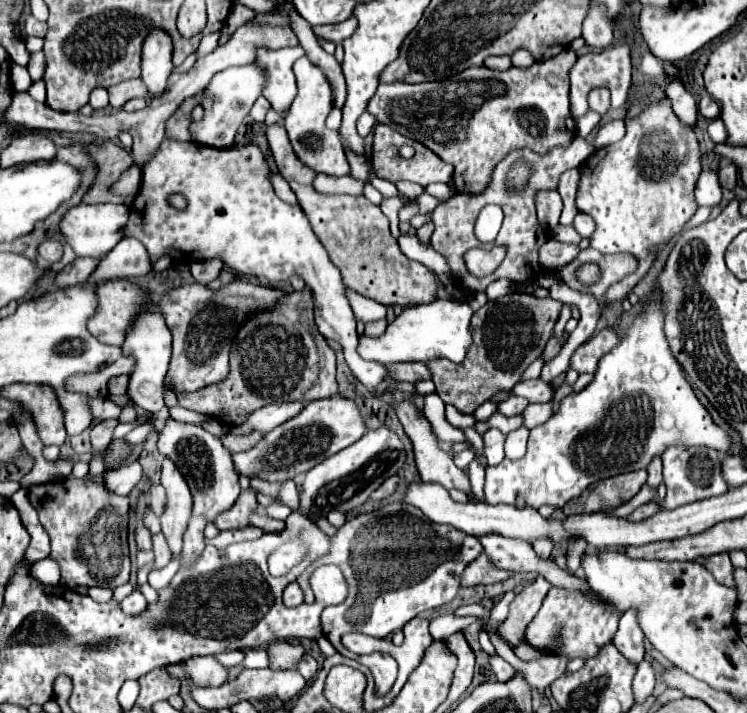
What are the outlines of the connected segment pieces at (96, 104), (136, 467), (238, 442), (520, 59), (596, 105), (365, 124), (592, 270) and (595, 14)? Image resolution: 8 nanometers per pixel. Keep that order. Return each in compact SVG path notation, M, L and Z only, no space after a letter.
M96 87L96 89L90 93L90 105L92 105L94 109L104 109L104 107L108 107L108 93L106 93L106 89Z
M132 461L120 469L114 469L110 471L104 481L106 481L106 487L118 495L128 495L144 477L144 471L142 471L142 465L138 461Z
M253 431L246 435L235 436L227 434L221 438L223 445L231 452L246 451L255 446L261 439L263 434Z
M518 49L512 55L512 63L514 63L514 67L530 67L534 63L534 57L530 57L530 53L526 49Z
M607 87L593 89L588 95L589 106L593 111L606 113L610 108L610 91Z
M366 111L366 113L358 119L358 133L360 133L362 137L368 137L368 135L372 133L374 125L376 125L376 117Z
M593 263L583 265L578 269L577 277L583 285L590 286L600 279L600 269Z
M590 3L590 11L588 11L588 17L582 27L582 37L586 39L586 43L592 49L606 49L612 45L614 31L612 31L610 23L606 21L604 9L600 5Z

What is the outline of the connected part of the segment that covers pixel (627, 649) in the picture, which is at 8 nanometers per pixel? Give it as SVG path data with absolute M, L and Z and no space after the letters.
M626 611L620 619L618 631L614 635L614 645L618 647L618 651L628 657L634 663L640 663L646 649L644 649L644 635L642 629L638 627L638 615L636 611Z

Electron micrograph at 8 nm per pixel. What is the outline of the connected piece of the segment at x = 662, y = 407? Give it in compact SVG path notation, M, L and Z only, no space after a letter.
M660 283L652 285L652 295L642 303L640 315L630 323L630 327L622 333L620 343L608 351L594 373L594 381L582 389L580 393L568 395L560 401L558 411L544 423L530 429L528 451L522 459L512 461L504 459L496 467L486 467L486 501L510 503L514 507L534 507L552 505L554 509L562 509L568 501L580 497L592 483L644 469L652 457L662 455L668 445L706 445L718 451L726 451L730 439L724 429L720 429L708 411L702 407L698 397L694 395L686 375L674 359L670 345L664 335L664 295Z

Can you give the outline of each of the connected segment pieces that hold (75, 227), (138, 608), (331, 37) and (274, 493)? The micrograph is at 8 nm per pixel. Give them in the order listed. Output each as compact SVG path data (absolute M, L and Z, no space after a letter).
M84 205L72 207L66 217L60 223L62 233L66 235L66 241L72 245L76 255L80 257L104 257L110 249L116 247L116 243L124 237L124 227L130 219L130 209L126 205Z
M136 589L122 601L122 609L124 609L128 615L138 615L138 613L144 611L144 607L146 607L146 599L144 599L144 595L142 595L140 591L136 591Z
M354 15L342 23L334 23L334 25L322 25L322 27L314 27L314 33L318 37L324 37L328 41L334 41L334 43L340 43L344 41L346 37L350 37L358 27L358 21L354 19Z
M252 477L252 479L250 479L250 485L252 485L256 491L260 491L262 495L268 495L268 497L278 497L278 493L280 493L280 487L282 487L282 483L260 481L258 477Z

